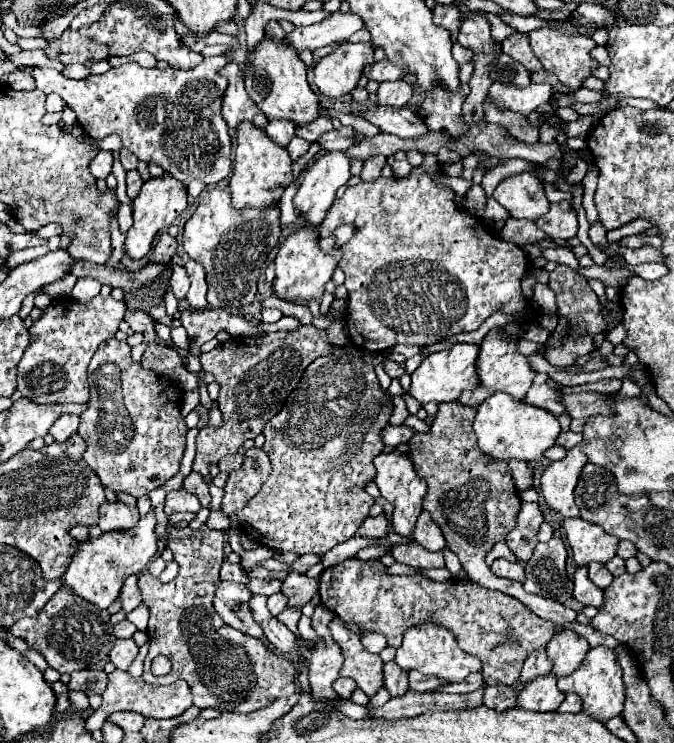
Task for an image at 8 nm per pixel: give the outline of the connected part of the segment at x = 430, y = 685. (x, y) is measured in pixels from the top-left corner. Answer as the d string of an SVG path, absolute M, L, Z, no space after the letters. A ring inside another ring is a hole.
M408 671L408 681L410 681L410 689L412 691L432 691L440 685L444 685L444 681L436 681L434 677L424 677L422 673L412 673Z

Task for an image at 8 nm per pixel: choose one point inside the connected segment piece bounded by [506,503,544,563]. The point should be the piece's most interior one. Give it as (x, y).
(521, 540)

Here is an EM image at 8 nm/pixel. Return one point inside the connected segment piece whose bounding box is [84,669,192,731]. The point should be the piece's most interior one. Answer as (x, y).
(124, 693)

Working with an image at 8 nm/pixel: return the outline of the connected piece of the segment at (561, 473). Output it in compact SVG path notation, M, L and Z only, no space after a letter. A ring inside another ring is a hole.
M576 445L566 453L562 461L552 461L540 477L540 487L546 505L562 517L580 517L580 509L574 503L574 487L578 483L580 469L586 461L588 457Z

